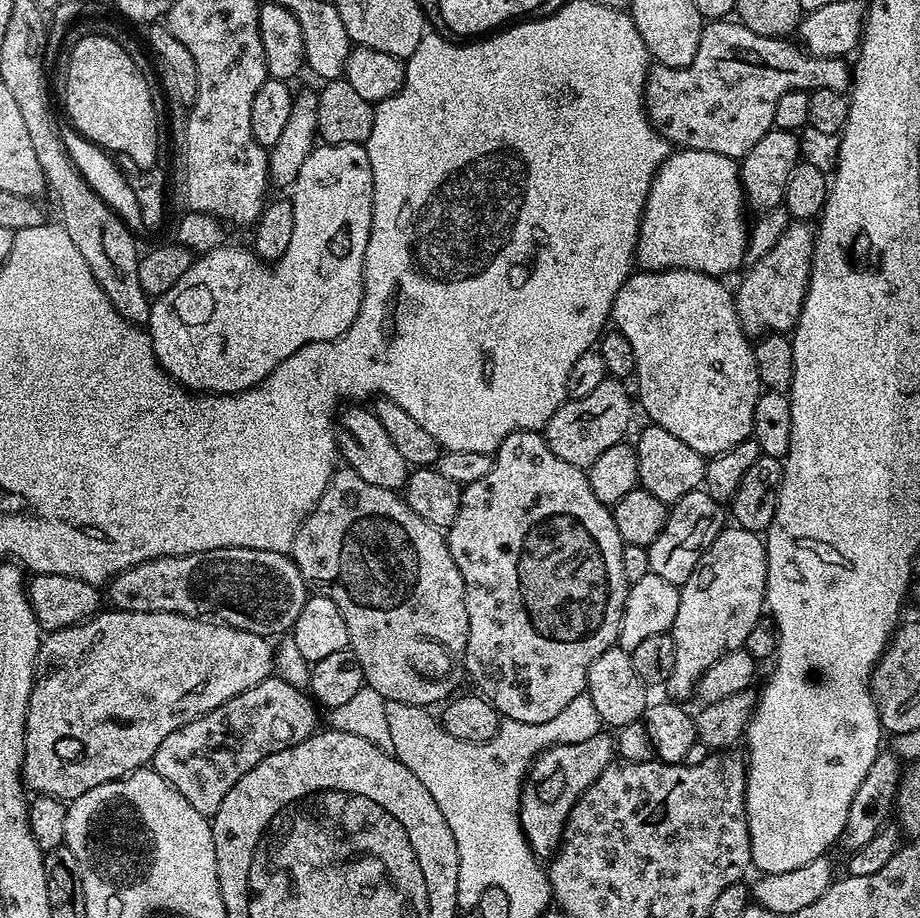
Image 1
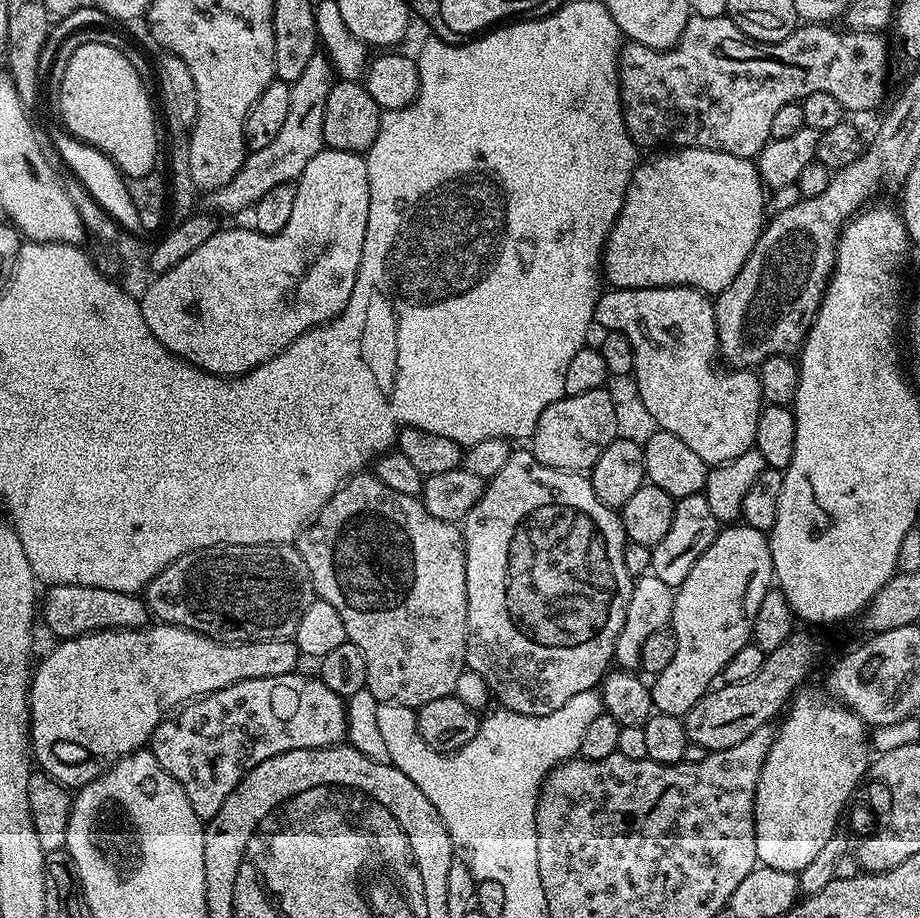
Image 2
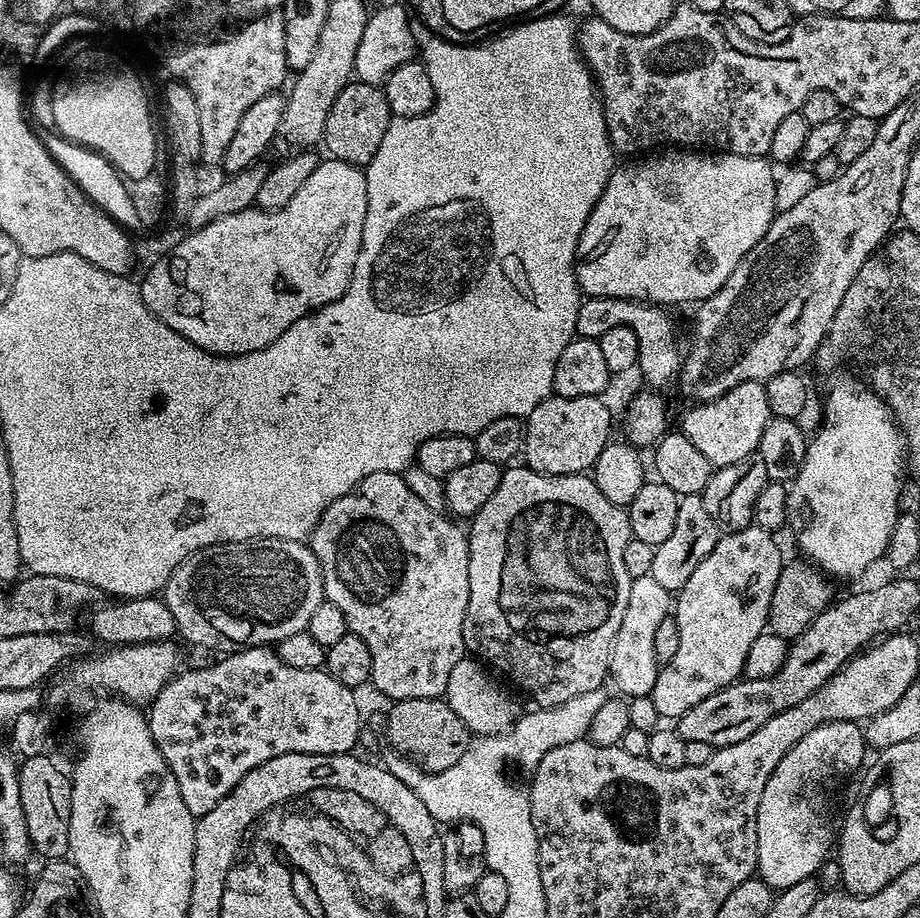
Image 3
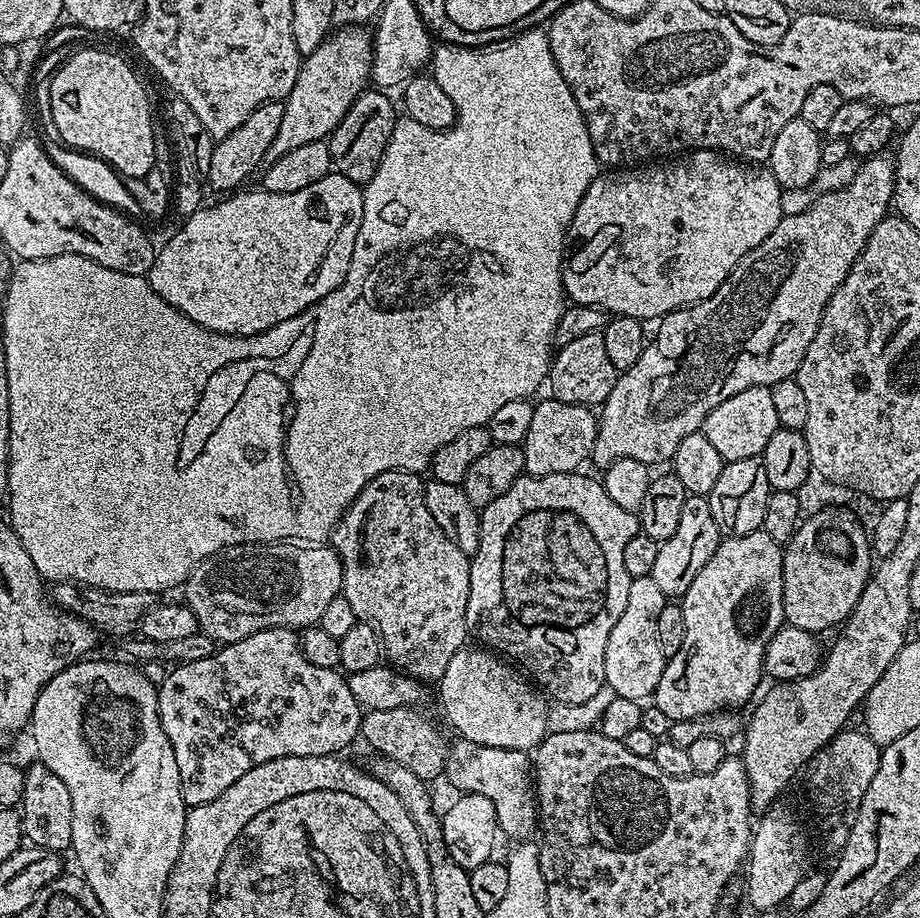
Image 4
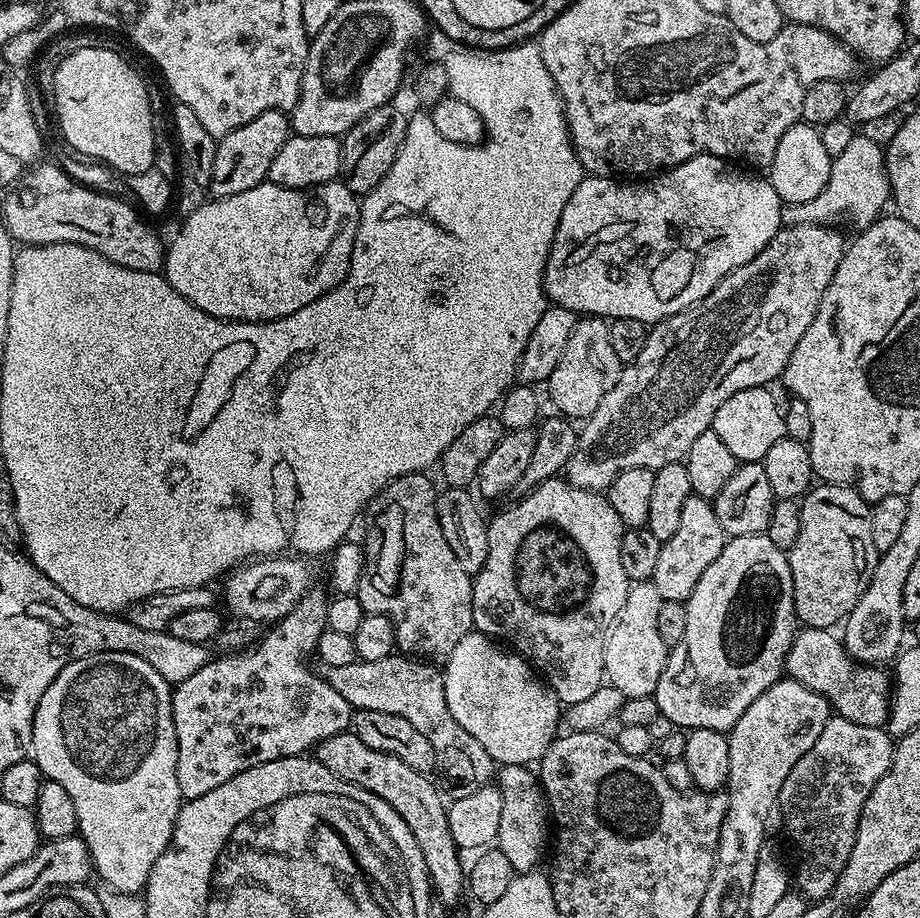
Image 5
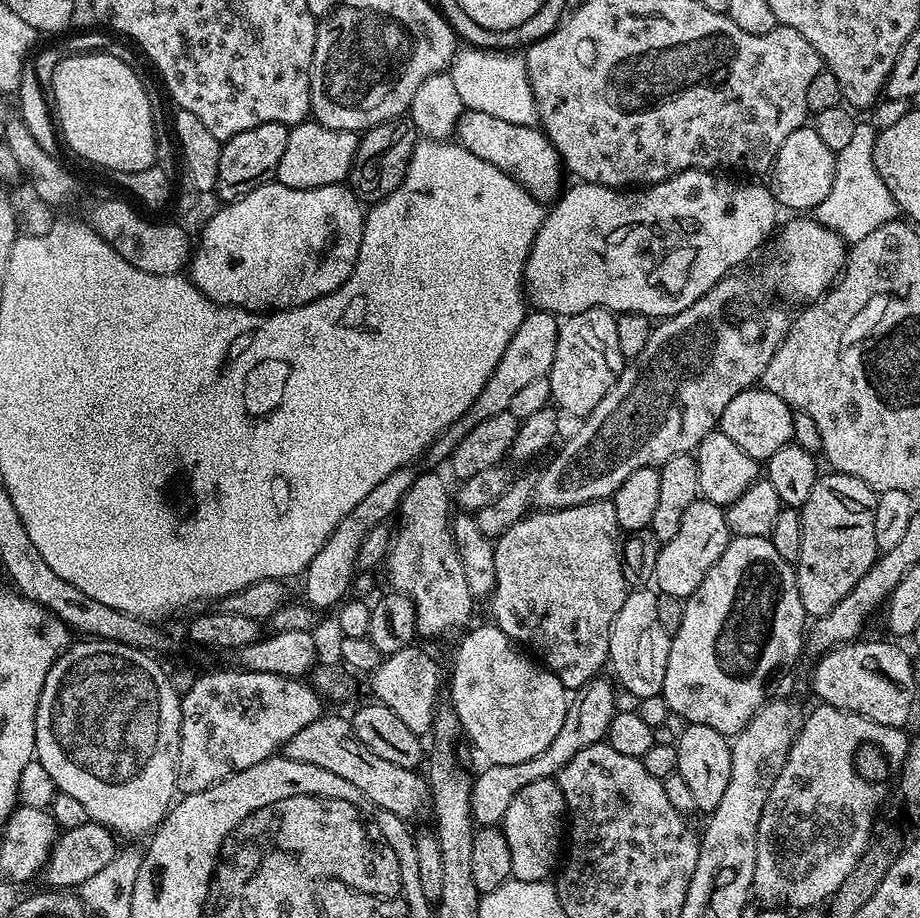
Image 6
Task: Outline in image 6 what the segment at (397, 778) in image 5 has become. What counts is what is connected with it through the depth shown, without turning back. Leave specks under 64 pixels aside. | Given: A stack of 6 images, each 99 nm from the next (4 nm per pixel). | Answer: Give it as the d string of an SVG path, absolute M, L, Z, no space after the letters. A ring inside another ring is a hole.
M322 714L314 722L310 722L310 726L298 730L298 734L294 734L294 738L290 738L290 742L284 744L282 755L294 762L310 762L310 766L322 766L322 770L331 770L334 774L338 774L338 778L346 778L346 782L350 782L355 788L362 790L362 794L368 799L368 803L373 809L376 807L381 813L394 814L399 820L411 821L411 816L416 816L423 808L425 811L429 807L430 789L427 779L419 771L394 766L394 762L386 762L382 758L378 758L378 754L374 754L374 750L362 746L362 742L358 742L358 738L354 734L351 719L344 717L343 720L340 716Z

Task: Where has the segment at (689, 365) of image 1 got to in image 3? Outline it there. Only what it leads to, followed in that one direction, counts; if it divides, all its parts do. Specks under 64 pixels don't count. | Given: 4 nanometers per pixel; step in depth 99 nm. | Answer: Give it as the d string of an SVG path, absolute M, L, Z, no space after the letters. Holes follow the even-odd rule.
M589 296L581 299L576 323L576 336L580 338L599 338L609 324L625 324L638 334L640 363L638 372L644 375L645 385L656 390L664 390L668 383L675 381L680 374L682 363L682 344L676 341L676 324L667 307L659 304L644 304L640 300L619 300ZM759 380L742 382L726 394L713 400L693 403L693 408L681 418L679 431L683 432L700 453L716 468L742 462L742 458L753 455L762 442L762 430L766 430L773 414L770 402L766 402L766 390Z

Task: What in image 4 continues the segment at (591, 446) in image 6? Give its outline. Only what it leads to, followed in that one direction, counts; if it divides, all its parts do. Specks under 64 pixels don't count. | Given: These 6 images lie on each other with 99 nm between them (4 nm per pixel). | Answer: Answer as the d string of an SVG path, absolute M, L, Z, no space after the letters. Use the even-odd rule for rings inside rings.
M884 154L867 157L857 167L854 178L845 188L839 188L833 192L828 192L825 196L818 197L809 208L802 210L802 214L781 216L778 226L774 226L774 230L770 230L770 238L766 238L757 248L750 250L750 254L746 254L742 258L742 262L738 262L738 266L734 266L734 270L726 278L726 282L722 282L718 286L718 290L714 290L714 294L710 294L710 298L692 304L688 308L679 308L673 312L668 312L665 316L660 317L655 325L655 328L657 327L656 337L653 340L651 337L645 343L642 355L638 357L638 362L634 362L634 366L630 366L630 370L617 375L614 390L610 390L610 394L599 409L594 450L590 457L591 463L597 464L597 469L607 468L608 465L618 462L618 458L634 458L634 462L642 462L649 466L657 466L656 464L662 463L663 460L664 463L671 461L672 455L678 450L678 445L682 443L682 438L686 438L686 434L701 431L704 426L704 419L710 414L710 410L714 410L714 406L726 402L726 398L734 398L734 394L742 394L742 390L747 388L754 386L767 388L795 377L802 358L806 358L806 346L810 346L810 342L814 342L814 334L818 334L822 314L826 310L834 290L838 290L838 286L842 286L842 282L846 278L846 274L850 274L854 262L860 257L866 242L870 238L874 226L878 226L878 222L882 222L893 207L896 191L896 166L889 157L888 160L886 157L887 155Z

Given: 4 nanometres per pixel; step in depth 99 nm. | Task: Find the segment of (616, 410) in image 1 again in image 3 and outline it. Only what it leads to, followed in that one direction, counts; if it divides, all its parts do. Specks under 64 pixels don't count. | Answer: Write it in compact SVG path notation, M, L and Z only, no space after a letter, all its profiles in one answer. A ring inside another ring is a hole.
M555 394L547 396L542 403L526 417L522 460L527 467L547 476L574 476L587 473L596 465L598 454L610 442L612 432L612 412L603 404L600 396L586 398L562 398Z

